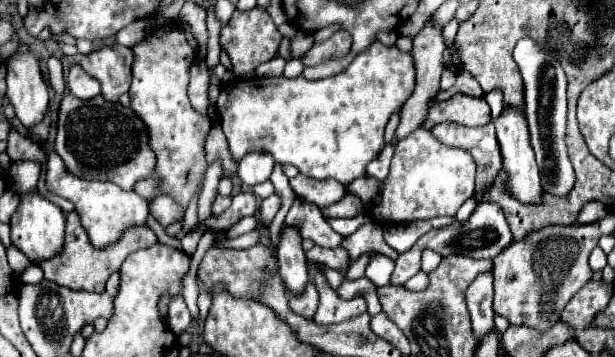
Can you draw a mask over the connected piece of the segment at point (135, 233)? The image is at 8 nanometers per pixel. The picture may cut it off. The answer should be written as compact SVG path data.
M67 212L65 218L67 218L65 250L63 250L57 258L47 260L47 262L43 262L43 264L39 264L39 266L41 266L43 272L45 272L45 280L57 282L59 286L65 286L65 288L69 288L69 290L85 290L85 292L97 292L97 294L105 292L105 282L107 282L107 278L109 278L113 272L117 272L117 270L121 268L123 260L125 260L131 252L141 250L141 248L151 248L151 246L157 242L157 238L155 238L155 234L153 234L151 228L139 226L139 228L129 228L129 230L121 236L121 240L119 240L117 244L113 244L113 246L109 246L109 248L105 248L105 250L97 250L97 248L91 246L89 238L87 238L87 232L83 230L83 226L81 226L77 214L75 214L75 212Z

